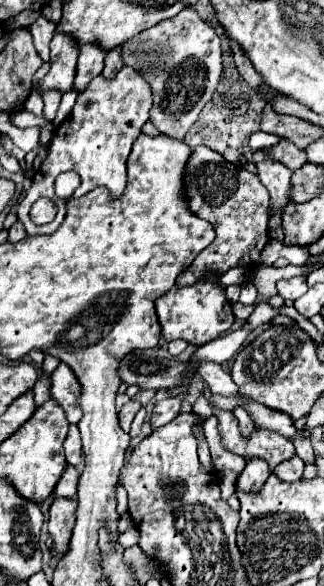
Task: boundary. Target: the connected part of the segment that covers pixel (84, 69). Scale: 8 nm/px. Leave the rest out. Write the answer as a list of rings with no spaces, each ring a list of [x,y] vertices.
[[[88,42],[86,46],[80,48],[78,74],[76,74],[76,80],[74,80],[74,86],[76,86],[78,92],[82,92],[86,88],[90,78],[94,78],[102,72],[104,56],[106,56],[106,50],[96,42]]]

